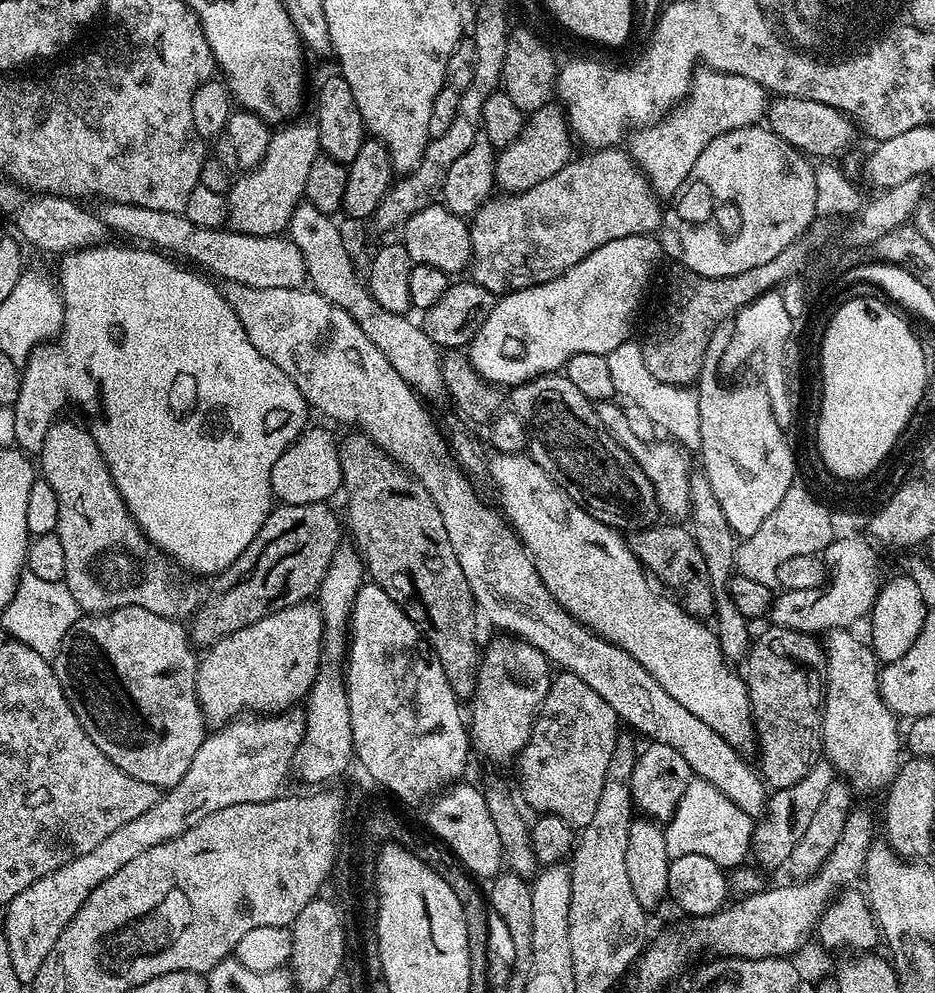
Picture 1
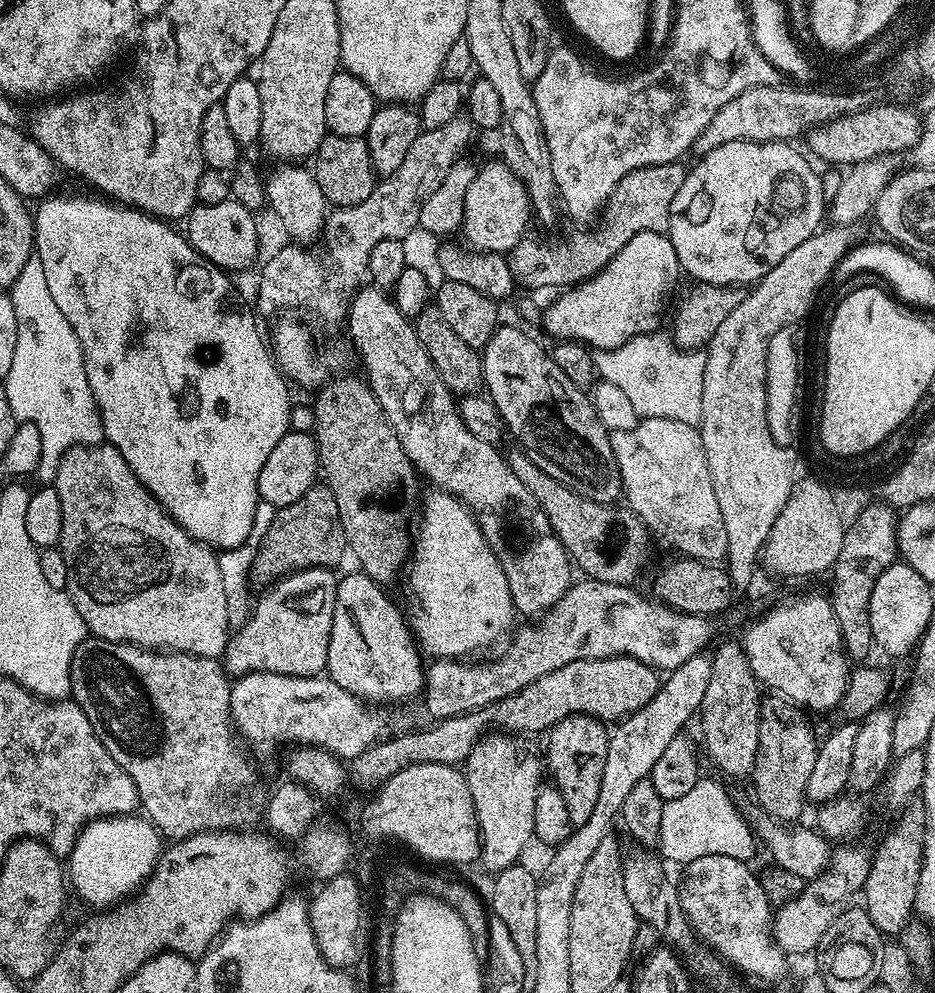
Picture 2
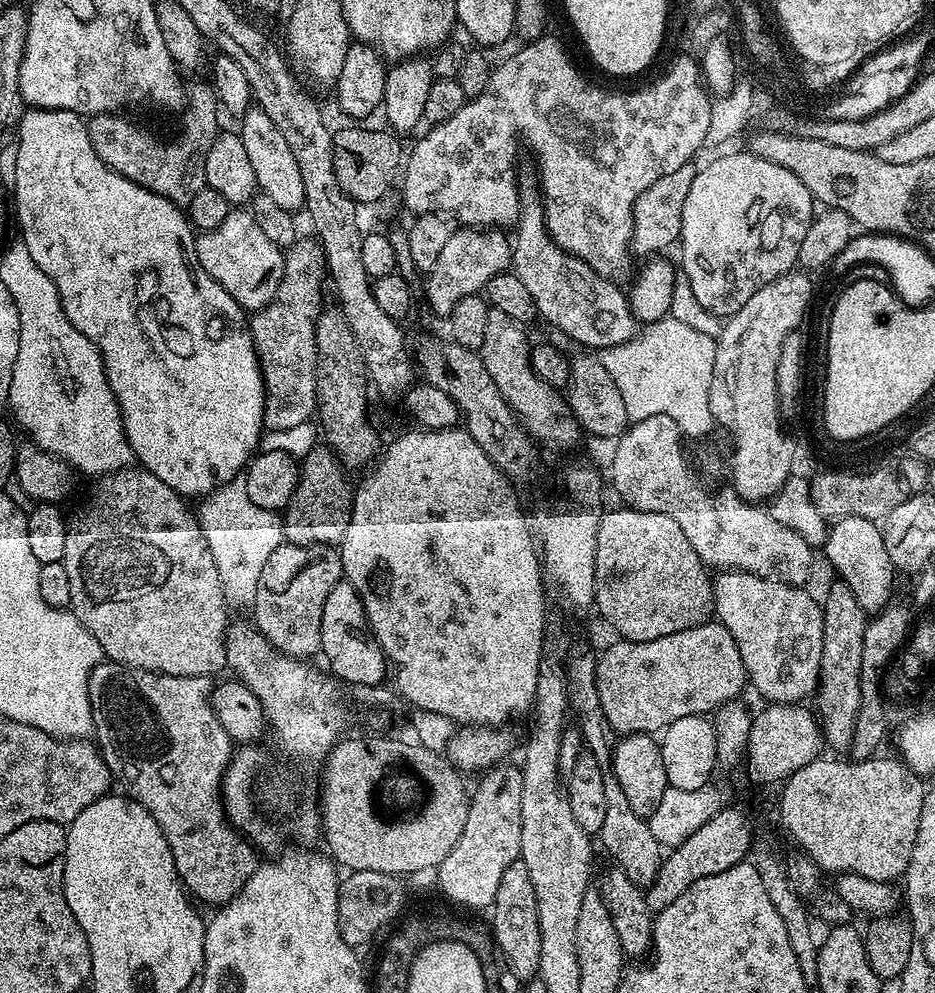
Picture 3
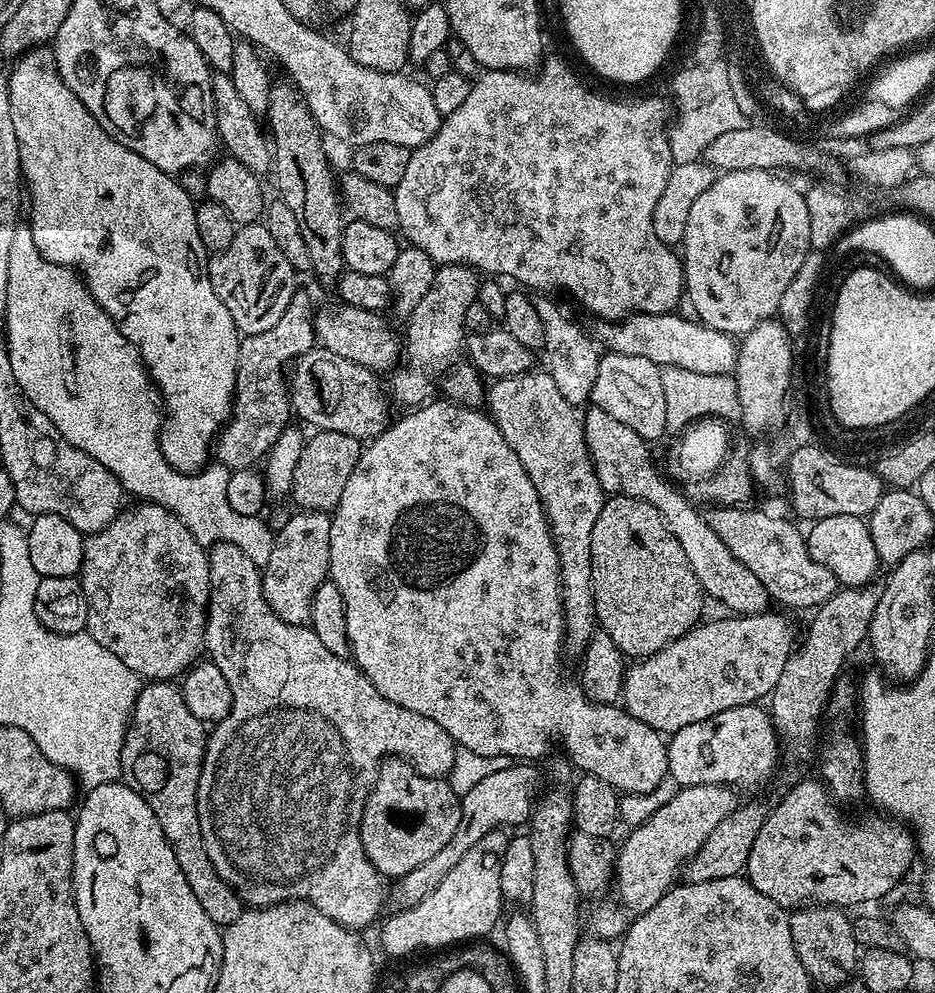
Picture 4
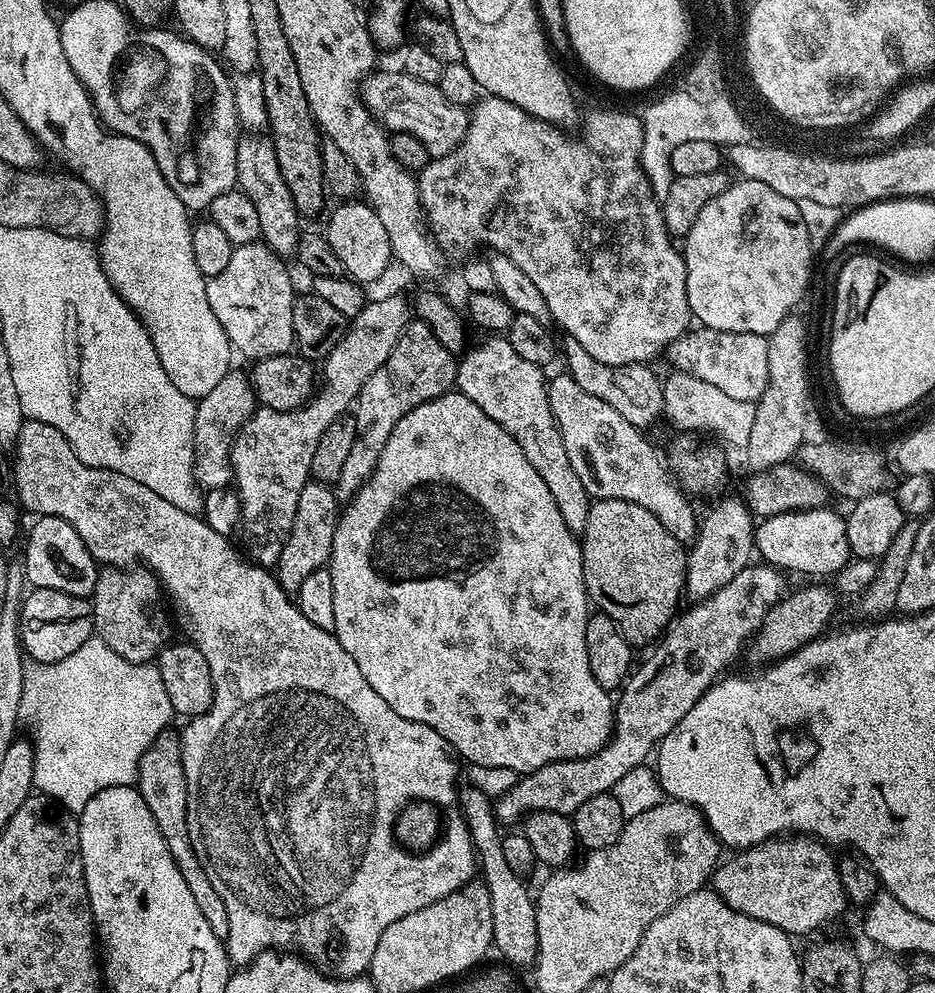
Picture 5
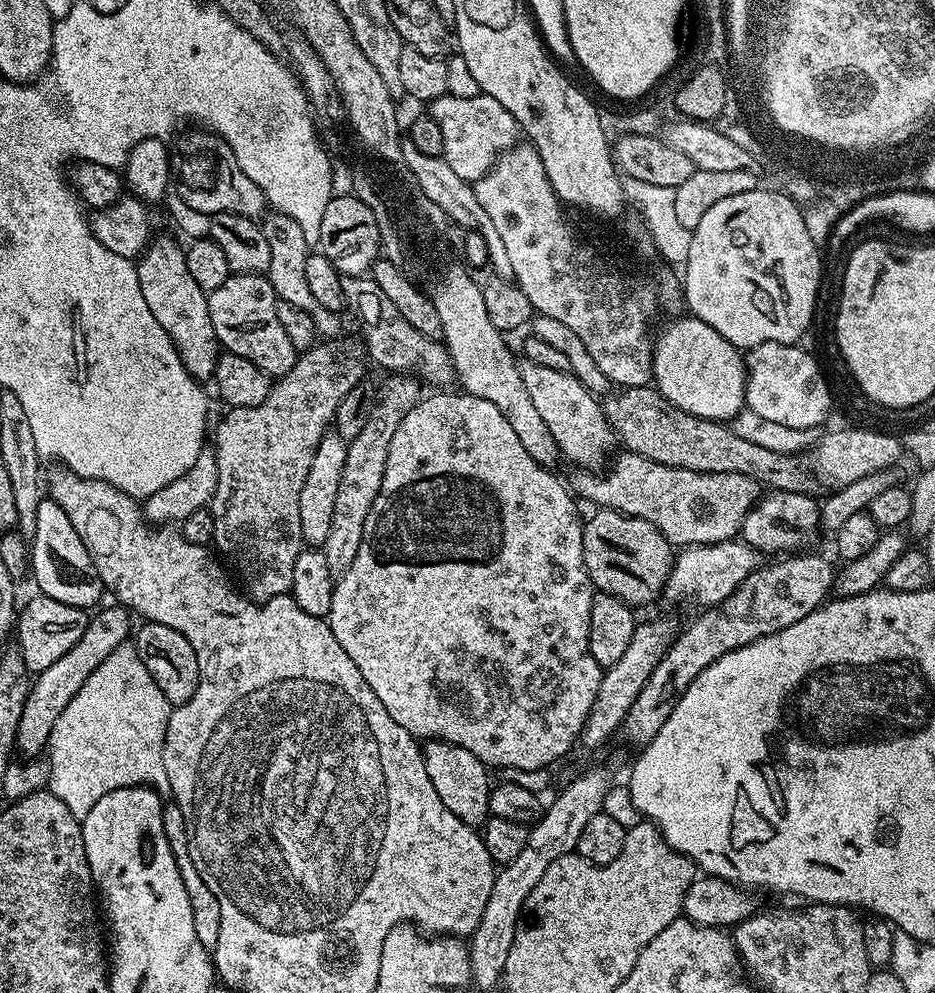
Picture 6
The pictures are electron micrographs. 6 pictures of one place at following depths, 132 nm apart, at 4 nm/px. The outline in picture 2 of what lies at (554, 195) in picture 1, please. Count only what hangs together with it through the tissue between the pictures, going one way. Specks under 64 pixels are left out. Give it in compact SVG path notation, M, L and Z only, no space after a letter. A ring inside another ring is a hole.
M683 163L663 164L662 166L646 166L626 174L618 186L614 186L614 194L604 203L604 210L598 217L595 225L596 232L592 230L576 230L564 241L531 240L525 238L514 246L512 252L507 253L506 259L512 276L517 285L524 288L556 288L575 286L581 280L588 280L595 272L601 272L634 238L634 234L643 232L667 233L670 222L670 202L674 202L674 194L682 190L682 182L686 175Z

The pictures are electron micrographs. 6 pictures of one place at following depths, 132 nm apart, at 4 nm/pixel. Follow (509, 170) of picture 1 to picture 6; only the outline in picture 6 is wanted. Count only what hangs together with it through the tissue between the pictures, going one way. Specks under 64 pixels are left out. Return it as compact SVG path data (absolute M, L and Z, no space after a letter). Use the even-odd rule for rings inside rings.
M392 374L387 379L384 385L379 385L376 405L374 410L370 410L370 418L366 418L366 427L358 433L358 438L348 441L346 466L342 466L342 479L338 485L330 521L330 534L326 534L326 542L322 545L330 574L334 578L350 570L350 562L354 562L358 555L358 546L362 546L366 514L370 514L370 506L374 506L378 490L382 490L382 474L386 474L386 454L390 454L390 438L394 438L394 430L402 426L402 418L406 418L406 414L410 414L410 410L414 410L414 406L418 406L422 399L422 384L417 377L411 374Z

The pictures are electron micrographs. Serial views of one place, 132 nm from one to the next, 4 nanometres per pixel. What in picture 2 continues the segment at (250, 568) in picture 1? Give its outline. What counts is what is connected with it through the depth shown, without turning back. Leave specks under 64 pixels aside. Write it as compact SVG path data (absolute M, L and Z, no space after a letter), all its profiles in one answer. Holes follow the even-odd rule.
M317 482L310 490L306 490L306 494L302 494L302 498L298 498L298 502L290 502L290 506L276 509L276 517L271 522L270 528L266 530L265 536L262 537L259 548L256 549L251 579L255 583L264 584L263 586L271 586L291 572L301 572L307 568L335 569L336 563L346 556L347 552L348 543L346 534L342 530L342 518L338 518L338 502L334 502L334 494L328 489L327 484Z

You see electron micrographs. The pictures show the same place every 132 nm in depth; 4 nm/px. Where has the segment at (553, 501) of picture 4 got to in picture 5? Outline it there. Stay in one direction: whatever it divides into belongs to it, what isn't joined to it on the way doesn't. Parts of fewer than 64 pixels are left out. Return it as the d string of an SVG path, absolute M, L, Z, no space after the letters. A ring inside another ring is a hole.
M492 334L484 338L481 344L473 343L459 357L455 387L466 398L470 398L474 406L490 414L490 418L494 418L494 422L498 422L498 426L502 426L502 430L510 433L514 442L522 446L522 454L526 454L530 466L538 470L554 502L558 502L562 522L566 522L571 532L583 533L592 500L586 486L582 486L578 479L578 474L574 474L574 466L570 466L566 446L562 446L562 434L550 410L545 369L534 366L534 362L523 360L503 335Z

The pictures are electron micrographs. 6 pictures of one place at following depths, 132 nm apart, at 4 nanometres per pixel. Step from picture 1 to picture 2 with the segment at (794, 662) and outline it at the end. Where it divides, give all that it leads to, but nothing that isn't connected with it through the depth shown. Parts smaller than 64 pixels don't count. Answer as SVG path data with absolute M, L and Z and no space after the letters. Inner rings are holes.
M772 704L769 708L767 705L767 715L769 712L772 717L769 720L768 717L761 719L757 756L750 782L756 787L756 800L760 803L763 815L788 826L799 821L796 819L804 812L810 774L814 771L818 751L818 736L812 733L811 722L796 706L784 704Z

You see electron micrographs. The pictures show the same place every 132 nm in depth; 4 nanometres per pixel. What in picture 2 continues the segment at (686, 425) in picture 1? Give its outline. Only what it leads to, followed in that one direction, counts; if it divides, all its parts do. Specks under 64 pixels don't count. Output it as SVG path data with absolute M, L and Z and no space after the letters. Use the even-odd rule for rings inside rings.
M657 333L635 336L616 348L595 349L592 361L597 375L619 386L643 419L674 418L698 426L702 412L705 356L700 350L678 348L669 337Z

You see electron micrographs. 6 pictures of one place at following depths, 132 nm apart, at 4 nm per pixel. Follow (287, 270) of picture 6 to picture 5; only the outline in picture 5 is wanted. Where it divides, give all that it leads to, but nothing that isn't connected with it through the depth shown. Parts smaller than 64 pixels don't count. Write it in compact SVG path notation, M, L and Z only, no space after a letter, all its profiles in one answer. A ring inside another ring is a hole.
M260 134L241 135L238 142L236 183L239 191L244 192L250 202L254 202L254 210L258 210L258 226L263 243L281 258L295 257L300 247L302 217L282 178L282 170L276 161L276 151L272 149L269 139L264 137L263 140Z

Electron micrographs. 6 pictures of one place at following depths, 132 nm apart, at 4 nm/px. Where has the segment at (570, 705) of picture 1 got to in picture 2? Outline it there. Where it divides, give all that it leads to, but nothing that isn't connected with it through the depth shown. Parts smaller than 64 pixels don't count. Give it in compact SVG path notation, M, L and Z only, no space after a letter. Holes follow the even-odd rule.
M583 714L562 718L546 733L548 739L548 756L546 752L546 772L550 775L551 783L566 798L566 810L570 810L573 825L587 822L594 811L594 802L598 802L598 789L602 786L602 766L606 766L606 746L608 745L609 729L601 721Z

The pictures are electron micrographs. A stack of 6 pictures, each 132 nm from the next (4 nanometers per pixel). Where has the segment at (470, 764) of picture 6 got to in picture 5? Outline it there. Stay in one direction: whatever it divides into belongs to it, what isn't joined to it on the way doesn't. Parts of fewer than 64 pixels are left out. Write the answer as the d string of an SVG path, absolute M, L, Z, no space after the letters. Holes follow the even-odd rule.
M471 786L461 787L458 792L458 812L464 817L470 830L470 838L476 848L478 872L490 894L490 915L494 918L492 943L495 951L500 951L509 960L509 965L517 964L512 965L517 969L524 968L527 964L528 967L535 965L538 954L536 901L533 893L528 893L528 888L524 885L527 884L525 877L514 874L502 854L502 828L496 818L493 797L482 794L482 790Z

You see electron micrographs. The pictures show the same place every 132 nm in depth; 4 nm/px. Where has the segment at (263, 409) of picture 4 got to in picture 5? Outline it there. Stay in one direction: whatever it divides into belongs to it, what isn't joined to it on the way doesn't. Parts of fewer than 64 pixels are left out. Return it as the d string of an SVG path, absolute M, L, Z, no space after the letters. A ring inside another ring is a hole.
M229 370L210 390L210 394L196 400L194 414L194 462L192 473L196 475L196 482L201 489L227 488L233 483L232 475L232 442L237 432L252 417L258 407L256 392L252 389L249 373Z

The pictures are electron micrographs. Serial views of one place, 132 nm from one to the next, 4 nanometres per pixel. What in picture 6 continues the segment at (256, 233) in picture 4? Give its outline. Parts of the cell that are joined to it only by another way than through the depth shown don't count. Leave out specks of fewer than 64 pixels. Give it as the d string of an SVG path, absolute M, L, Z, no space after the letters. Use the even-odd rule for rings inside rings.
M249 272L228 275L218 290L208 293L210 322L221 349L254 362L270 378L285 376L298 355L296 348L290 346L286 330L282 330L282 322L278 322L277 299L267 275L255 276Z

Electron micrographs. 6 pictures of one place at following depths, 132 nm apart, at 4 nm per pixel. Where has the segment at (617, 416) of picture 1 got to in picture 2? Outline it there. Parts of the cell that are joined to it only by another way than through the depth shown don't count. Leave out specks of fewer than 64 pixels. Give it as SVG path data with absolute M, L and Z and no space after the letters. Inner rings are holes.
M650 417L641 419L633 428L620 428L611 433L610 446L622 474L623 499L632 513L648 527L649 533L656 535L657 532L662 539L669 540L680 551L677 553L689 560L720 562L727 557L726 522L722 522L722 510L718 510L718 497L714 495L714 482L699 427L674 418Z

